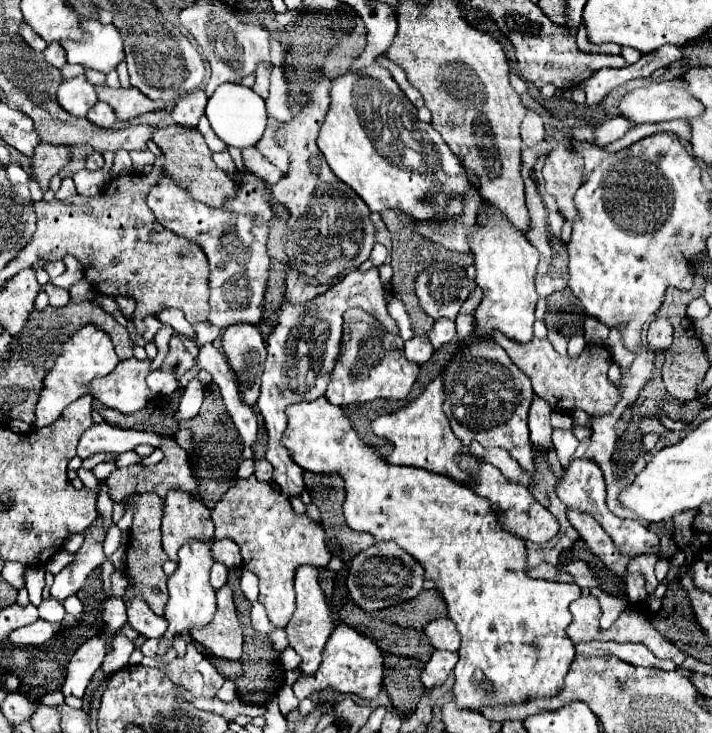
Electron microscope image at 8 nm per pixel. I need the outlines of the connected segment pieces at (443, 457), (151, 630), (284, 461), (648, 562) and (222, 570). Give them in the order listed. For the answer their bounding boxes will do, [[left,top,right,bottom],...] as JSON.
[[371,375,469,481],[125,599,167,639],[257,267,399,497],[629,555,659,595],[209,563,227,589]]

